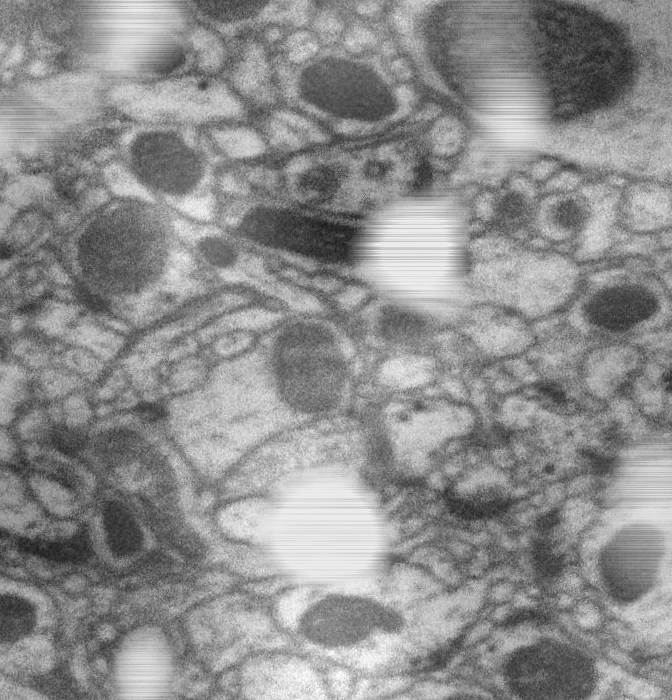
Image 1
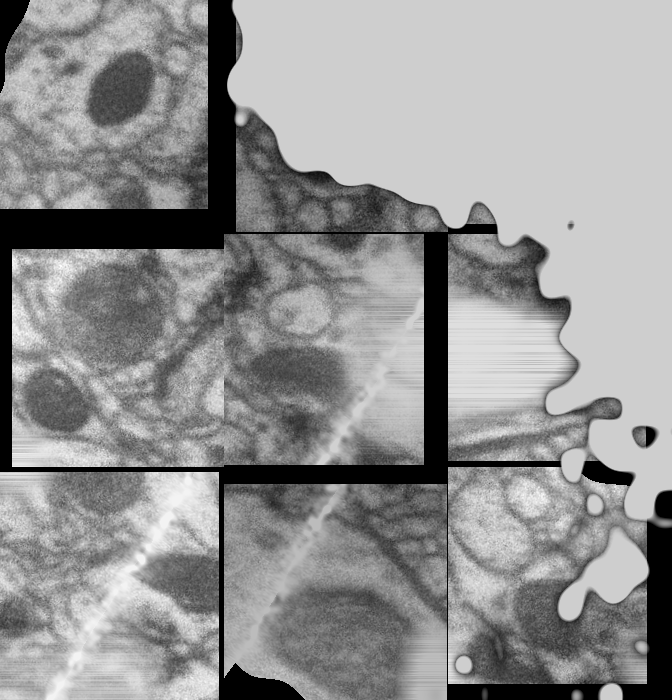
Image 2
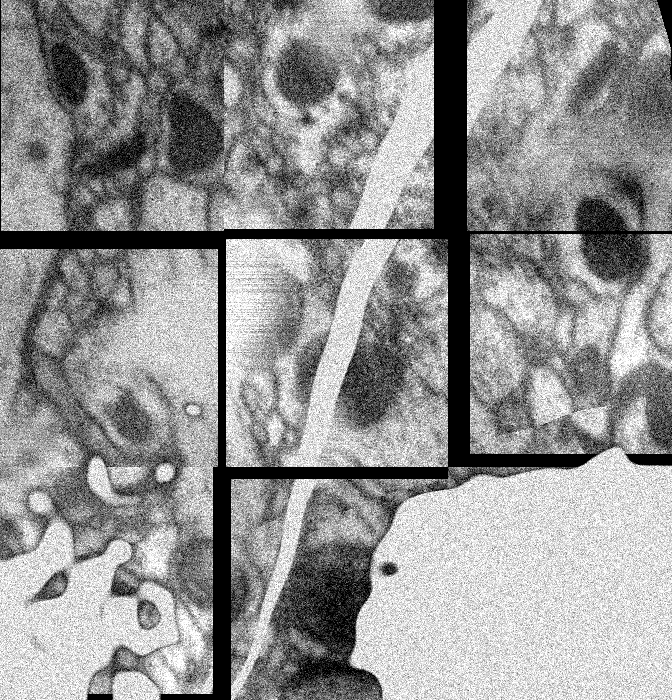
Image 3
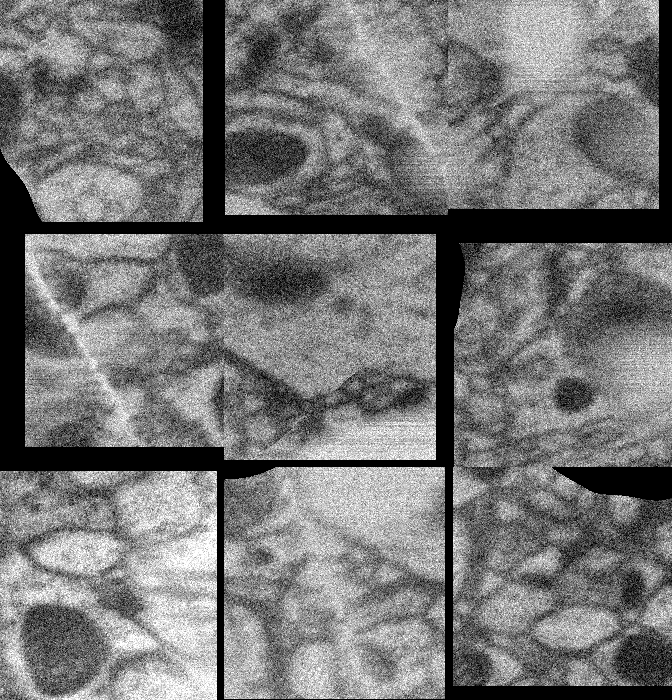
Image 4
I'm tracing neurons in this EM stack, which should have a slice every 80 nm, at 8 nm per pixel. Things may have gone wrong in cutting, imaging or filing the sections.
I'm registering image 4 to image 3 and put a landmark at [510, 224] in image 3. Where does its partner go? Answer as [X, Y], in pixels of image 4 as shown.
[298, 71]

